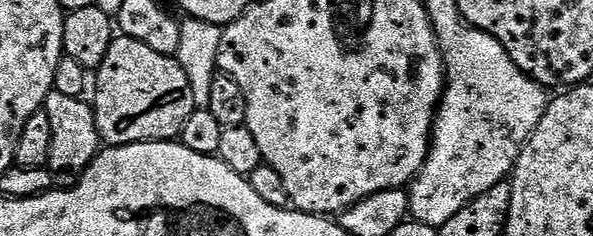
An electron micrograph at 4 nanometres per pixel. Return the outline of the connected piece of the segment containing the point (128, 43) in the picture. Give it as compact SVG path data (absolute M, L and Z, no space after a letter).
M119 35L112 46L108 46L108 54L104 54L104 62L96 69L96 76L98 81L92 84L92 107L98 135L107 145L144 144L151 140L170 142L181 137L184 122L188 122L195 106L188 74L184 74L175 57L156 54L156 50L144 46L144 42Z

